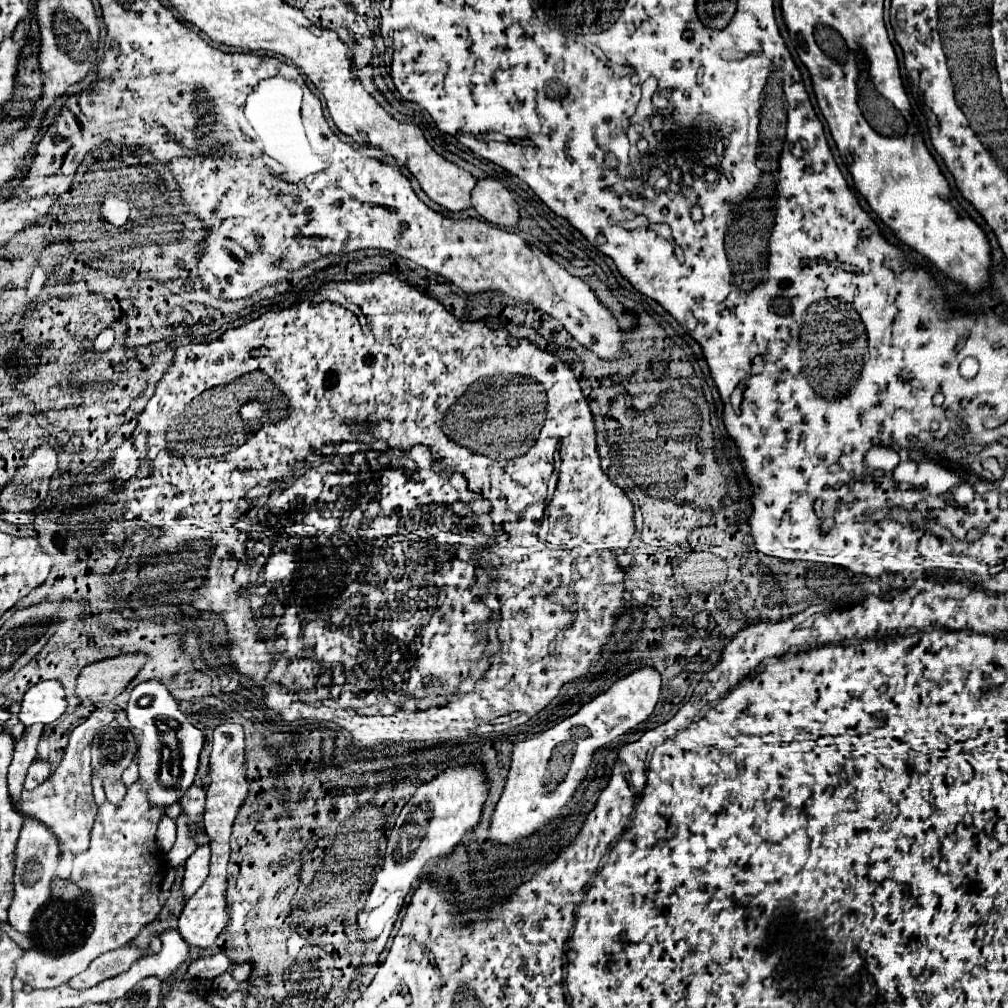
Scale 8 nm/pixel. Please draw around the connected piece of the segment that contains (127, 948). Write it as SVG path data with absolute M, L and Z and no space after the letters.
M123 945L121 949L103 953L83 973L79 973L71 981L71 985L73 985L73 989L93 987L93 985L97 985L97 983L101 983L101 981L129 969L129 965L139 957L143 957L143 953L135 945Z

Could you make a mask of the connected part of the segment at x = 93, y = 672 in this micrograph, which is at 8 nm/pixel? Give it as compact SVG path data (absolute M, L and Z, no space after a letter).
M127 653L95 661L83 667L77 677L77 689L75 689L79 703L85 703L87 699L95 705L109 703L129 685L129 681L137 675L143 663L145 655Z

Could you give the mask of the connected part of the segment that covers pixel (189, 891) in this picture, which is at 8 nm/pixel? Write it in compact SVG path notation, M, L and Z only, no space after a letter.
M209 845L197 847L197 851L185 861L185 877L181 883L183 899L187 901L207 879L209 873Z

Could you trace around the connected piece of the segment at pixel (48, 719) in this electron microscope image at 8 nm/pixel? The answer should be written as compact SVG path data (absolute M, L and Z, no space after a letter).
M41 681L23 695L19 723L23 723L23 727L31 727L35 723L51 725L63 715L65 707L67 707L67 701L65 701L61 683Z

